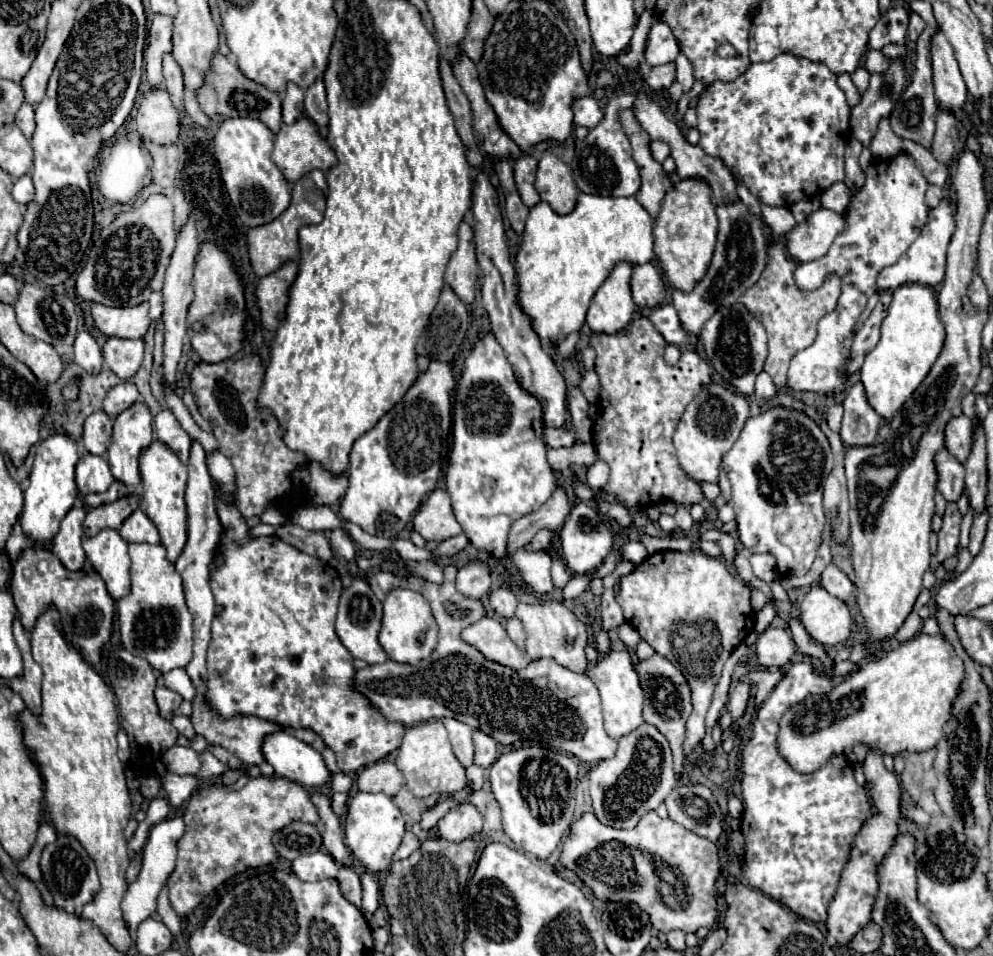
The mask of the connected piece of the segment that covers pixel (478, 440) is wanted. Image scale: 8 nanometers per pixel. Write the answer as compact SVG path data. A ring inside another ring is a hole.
M486 333L476 343L474 351L468 355L462 371L462 379L456 391L454 403L454 447L450 455L450 465L446 469L446 487L452 497L452 507L462 531L470 539L472 547L478 551L486 551L496 559L510 561L520 571L524 583L538 595L554 593L554 583L550 579L550 557L544 551L526 551L518 549L516 553L508 553L508 533L514 519L530 515L538 511L544 501L556 489L556 475L546 461L546 445L542 443L542 407L540 403L528 395L518 381L514 379L512 367L506 361L506 355L498 341Z

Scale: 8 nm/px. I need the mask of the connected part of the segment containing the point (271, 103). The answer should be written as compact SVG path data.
M216 53L212 57L210 71L204 73L204 83L200 85L200 89L196 89L196 99L206 117L252 117L252 119L264 121L264 125L268 125L272 133L276 133L282 123L280 93L270 91L264 85L248 79L238 69L238 65L232 65L222 53Z

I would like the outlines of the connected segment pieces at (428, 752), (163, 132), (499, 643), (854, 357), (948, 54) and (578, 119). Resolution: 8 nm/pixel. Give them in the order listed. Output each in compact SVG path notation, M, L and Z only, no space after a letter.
M432 719L432 721L426 721L426 723L406 729L402 747L398 749L396 767L404 775L408 789L416 797L428 797L434 793L436 795L452 795L466 787L464 767L454 757L450 741L448 741L448 733L446 733L442 721L438 721L438 719Z
M164 87L144 89L136 105L136 127L146 139L160 145L170 145L178 139L178 113L172 107L170 95Z
M490 615L468 625L460 633L460 637L462 637L462 641L470 643L472 647L480 649L480 653L484 653L484 657L488 657L488 661L496 661L504 667L522 669L530 663L530 657L520 653L520 649L510 641L502 623Z
M882 291L874 311L866 319L866 323L860 327L860 331L856 331L854 341L852 341L852 349L850 349L850 355L848 355L848 361L844 363L844 371L848 375L856 373L862 367L862 361L864 361L866 353L872 351L874 345L878 343L878 339L880 339L880 323L882 323L882 319L888 313L890 301L892 301L892 293L890 291Z
M940 27L932 35L932 67L938 107L946 111L958 111L960 107L964 107L968 89L958 69L954 49Z
M580 97L572 101L572 113L574 113L574 125L582 125L582 127L596 127L598 121L602 119L602 109L598 107L594 97Z

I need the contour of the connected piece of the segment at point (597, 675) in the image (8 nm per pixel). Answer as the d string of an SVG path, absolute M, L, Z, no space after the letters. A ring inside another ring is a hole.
M610 651L608 655L600 657L596 665L588 669L590 679L600 691L602 697L602 713L604 713L604 727L610 737L618 739L622 735L632 733L636 727L644 723L642 707L644 707L644 691L640 687L640 677L636 673L634 655L630 651Z

